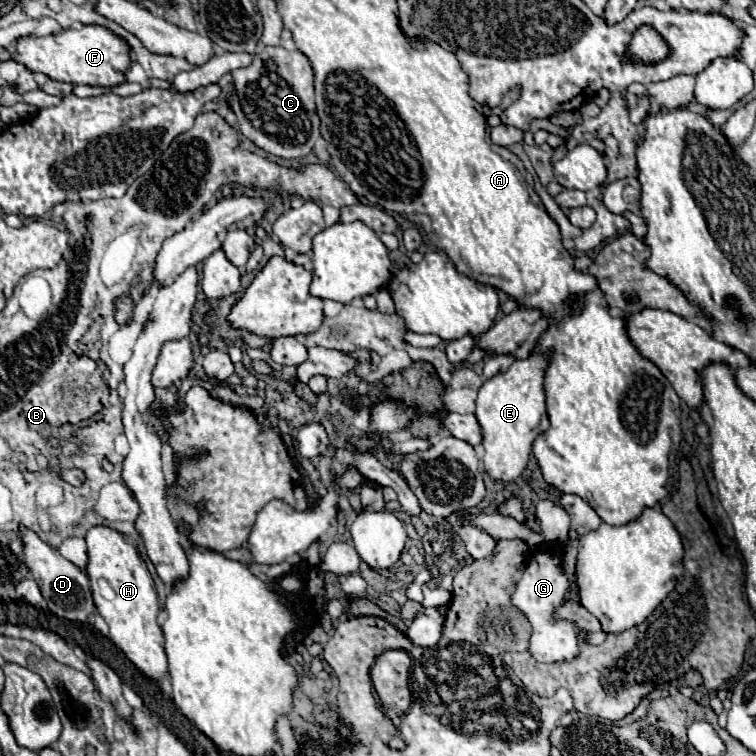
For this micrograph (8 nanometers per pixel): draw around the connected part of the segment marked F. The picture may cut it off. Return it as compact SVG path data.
M78 26L48 36L20 36L16 38L12 60L52 80L90 86L116 86L124 82L124 72L130 66L128 44L102 26Z

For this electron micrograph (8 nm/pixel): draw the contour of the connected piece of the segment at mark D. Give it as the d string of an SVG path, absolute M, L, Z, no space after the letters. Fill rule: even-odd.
M20 526L18 532L20 532L20 538L22 538L22 546L24 546L26 566L32 574L32 578L38 582L42 596L48 604L48 610L52 614L60 616L60 618L68 618L68 620L74 620L74 622L86 622L86 616L96 612L86 572L82 568L78 568L76 564L72 564L70 560L66 560L56 548L48 546L34 530Z

